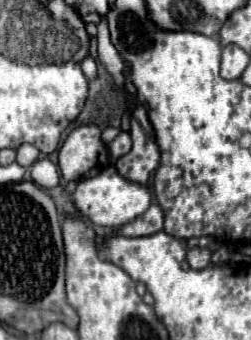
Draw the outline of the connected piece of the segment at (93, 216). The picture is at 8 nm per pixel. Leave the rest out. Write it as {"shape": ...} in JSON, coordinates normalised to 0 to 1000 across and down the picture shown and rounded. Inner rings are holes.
{"shape":[[[426,491],[394,515],[315,532],[315,544],[291,568],[291,597],[347,644],[363,644],[394,668],[490,668],[594,615],[602,562],[586,544],[482,521],[458,491]]]}

